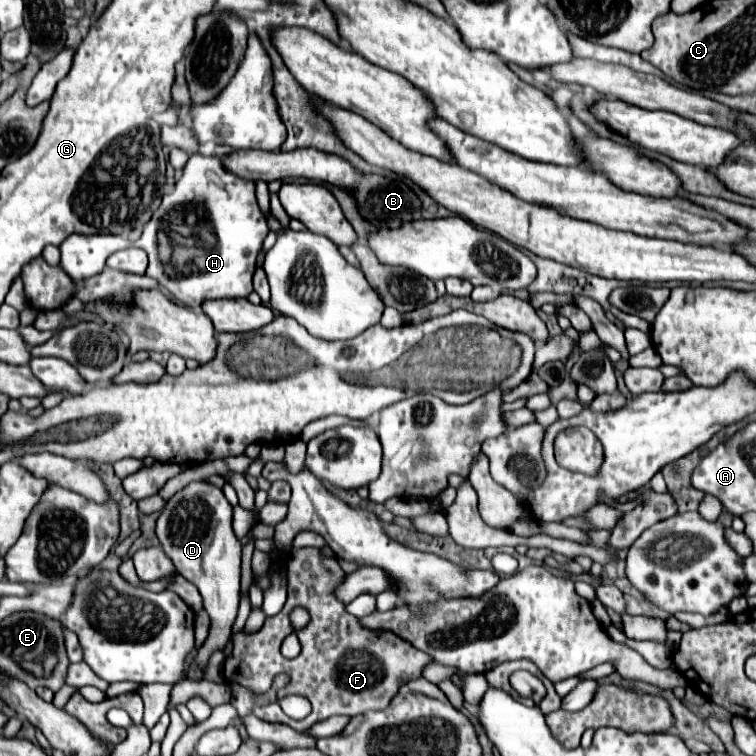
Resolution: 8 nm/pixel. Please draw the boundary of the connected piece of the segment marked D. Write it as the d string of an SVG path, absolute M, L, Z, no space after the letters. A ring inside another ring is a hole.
M192 481L166 501L156 521L156 535L164 553L174 563L176 571L198 587L204 599L204 607L212 619L210 635L200 647L188 671L188 679L200 681L204 677L204 667L208 663L208 657L218 647L226 645L232 623L238 613L242 547L232 529L232 505L218 487L206 481Z

